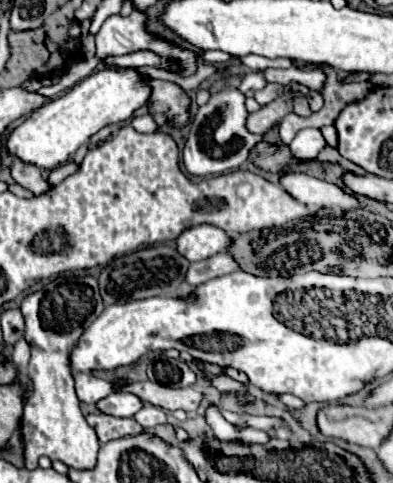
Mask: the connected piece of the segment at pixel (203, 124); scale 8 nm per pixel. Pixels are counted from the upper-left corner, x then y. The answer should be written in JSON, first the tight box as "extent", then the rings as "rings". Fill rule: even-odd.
{"extent":[182,87,260,177],"rings":[[[226,87],[226,89],[212,93],[210,101],[196,111],[194,123],[190,125],[188,139],[186,139],[186,145],[184,145],[184,151],[182,151],[184,167],[190,175],[206,177],[206,175],[218,175],[218,173],[234,171],[250,157],[250,147],[254,147],[254,143],[258,143],[260,135],[250,133],[248,127],[246,127],[248,111],[246,111],[244,101],[246,101],[246,97],[238,89]],[[234,139],[238,139],[236,149],[218,149],[220,145],[228,145]],[[218,153],[224,153],[224,155],[216,157]]]}

